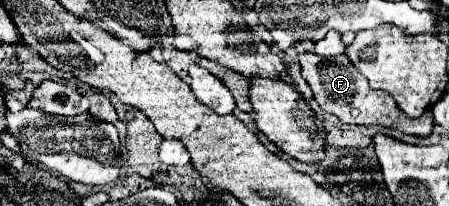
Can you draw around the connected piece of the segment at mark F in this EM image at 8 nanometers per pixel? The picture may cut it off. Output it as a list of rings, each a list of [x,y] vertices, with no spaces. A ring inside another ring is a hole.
[[[301,52],[299,64],[301,64],[301,74],[307,80],[307,84],[311,86],[313,96],[319,102],[319,106],[325,112],[335,114],[341,122],[365,124],[365,126],[383,124],[383,126],[397,128],[405,134],[417,134],[417,136],[431,134],[433,112],[429,108],[419,118],[405,116],[405,112],[401,112],[401,108],[397,106],[393,96],[389,96],[389,92],[385,92],[385,90],[373,90],[369,86],[369,82],[365,80],[365,76],[351,64],[351,60],[345,54],[335,56],[335,58],[323,58],[323,56],[317,56],[315,52]]]

